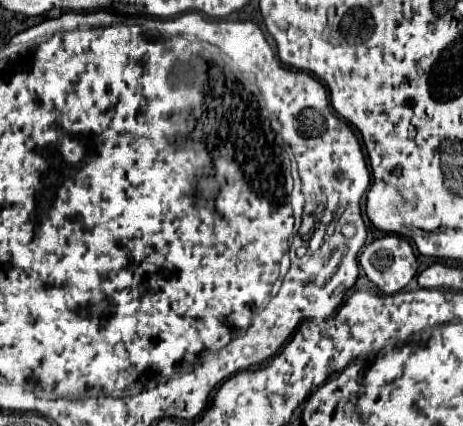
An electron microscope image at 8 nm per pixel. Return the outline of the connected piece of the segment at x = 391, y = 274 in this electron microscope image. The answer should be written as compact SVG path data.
M383 235L363 247L359 263L365 275L385 293L401 291L417 273L411 243L401 235Z

